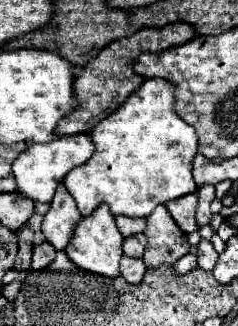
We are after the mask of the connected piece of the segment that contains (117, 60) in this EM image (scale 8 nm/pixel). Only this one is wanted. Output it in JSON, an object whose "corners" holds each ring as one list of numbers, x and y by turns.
{"corners":[[178,22,178,24,168,24,166,28,142,28,140,32,132,34,130,38,120,38,114,40,112,44,108,44,96,58,92,58,82,74,76,78,74,82,74,90,76,96,80,100,78,110,74,110,72,114,68,114,56,128,58,136,66,136,66,134,80,134,80,132,92,132,92,128,104,120,106,116,110,116,120,104,124,104,124,100,136,90,140,88,140,84,146,80,144,76,138,76,134,72,134,64,138,60,138,56,142,52,162,52,170,46,176,44,186,44,188,40,192,40,196,36,194,26,186,24,186,22]]}

